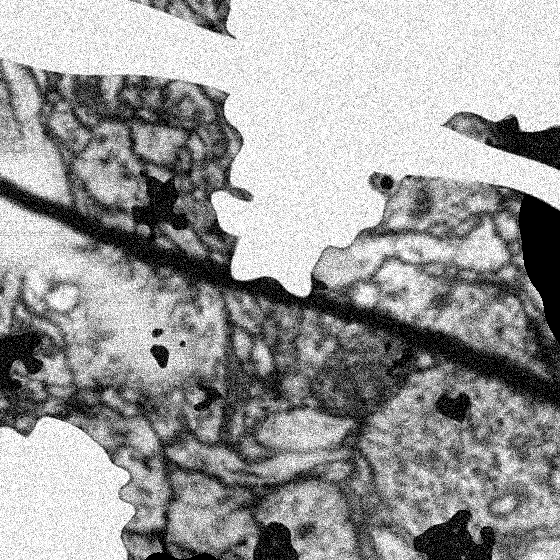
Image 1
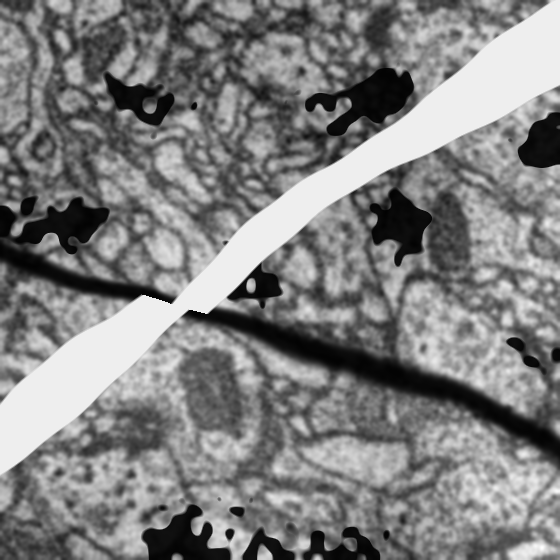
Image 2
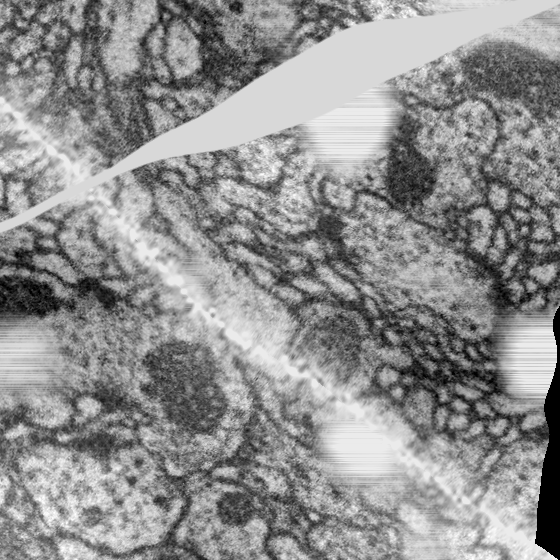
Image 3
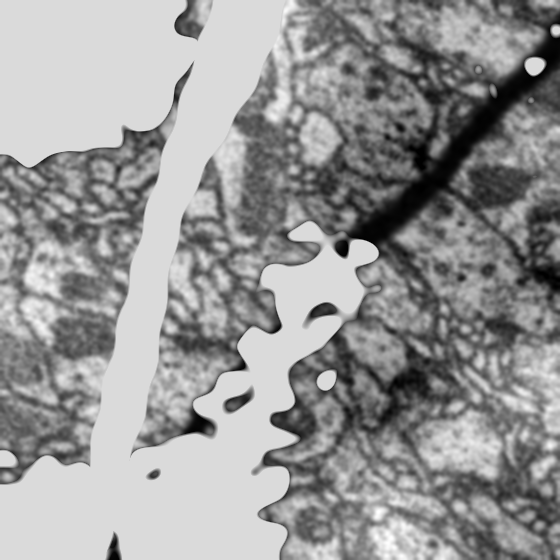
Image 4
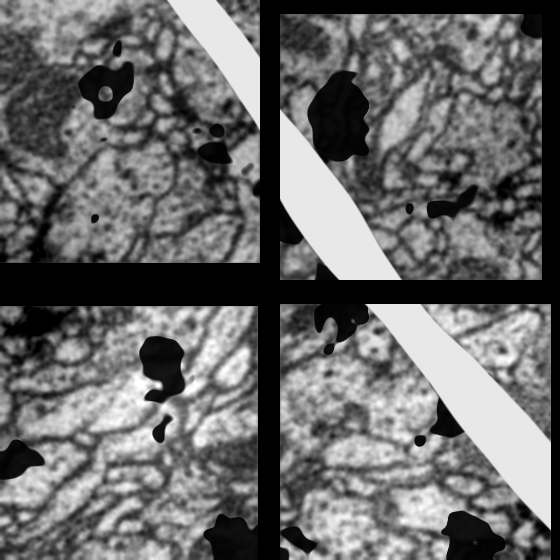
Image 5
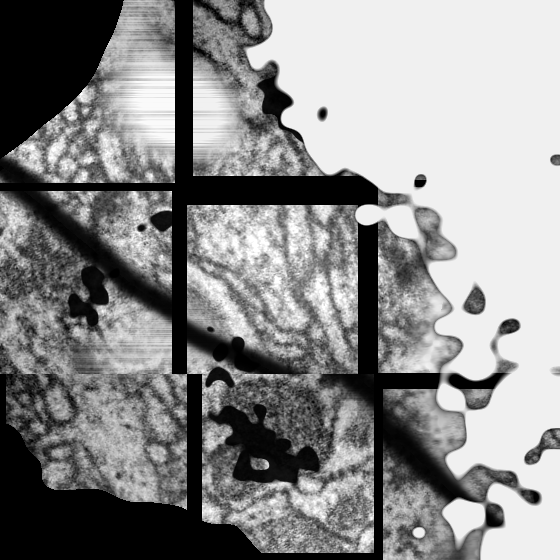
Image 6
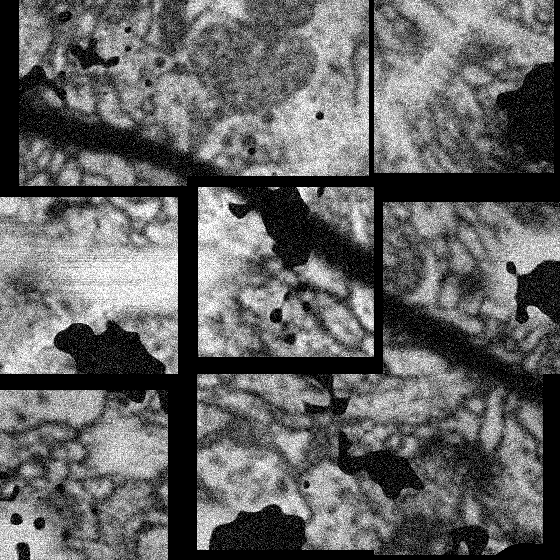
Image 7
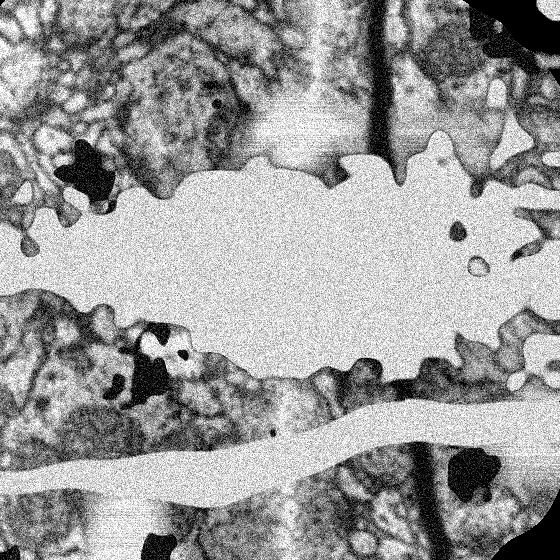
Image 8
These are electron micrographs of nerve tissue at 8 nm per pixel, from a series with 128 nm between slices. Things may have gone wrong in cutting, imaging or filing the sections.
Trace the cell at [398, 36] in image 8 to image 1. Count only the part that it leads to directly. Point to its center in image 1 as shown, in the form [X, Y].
[203, 519]

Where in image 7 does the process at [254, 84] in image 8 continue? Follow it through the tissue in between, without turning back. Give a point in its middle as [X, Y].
[417, 369]

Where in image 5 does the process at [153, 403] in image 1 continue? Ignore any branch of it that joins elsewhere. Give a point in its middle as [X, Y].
[252, 439]

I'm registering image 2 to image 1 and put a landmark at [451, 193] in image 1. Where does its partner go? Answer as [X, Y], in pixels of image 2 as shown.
[471, 237]

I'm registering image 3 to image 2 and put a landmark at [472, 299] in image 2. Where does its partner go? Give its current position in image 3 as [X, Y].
[427, 226]

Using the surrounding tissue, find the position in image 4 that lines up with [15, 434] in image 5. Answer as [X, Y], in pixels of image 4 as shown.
[510, 413]

